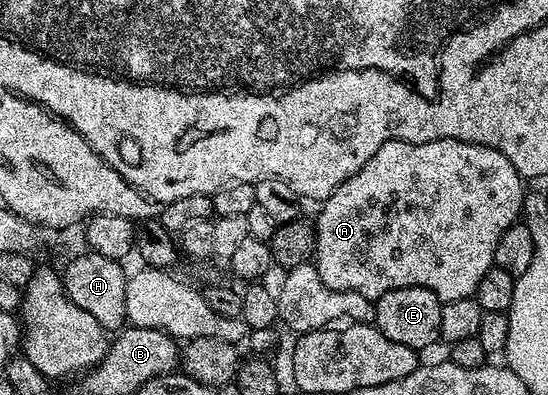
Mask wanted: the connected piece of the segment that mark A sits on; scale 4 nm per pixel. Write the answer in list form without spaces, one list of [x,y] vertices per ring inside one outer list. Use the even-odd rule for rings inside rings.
[[[434,139],[417,145],[405,141],[387,141],[385,145],[378,147],[378,151],[374,151],[374,155],[370,155],[370,159],[357,173],[350,175],[350,179],[346,179],[346,183],[338,186],[319,206],[320,214],[315,214],[314,217],[316,222],[314,264],[318,275],[322,283],[326,283],[326,287],[334,291],[358,291],[358,295],[366,295],[373,299],[386,295],[386,291],[391,289],[411,285],[429,289],[441,303],[473,296],[478,283],[482,283],[482,275],[486,275],[486,271],[494,268],[492,260],[494,247],[498,247],[498,239],[502,239],[504,232],[517,224],[521,216],[526,192],[523,183],[525,184],[522,175],[514,167],[514,163],[510,163],[510,159],[502,155],[502,151],[494,151],[494,147],[475,145],[458,139]]]

